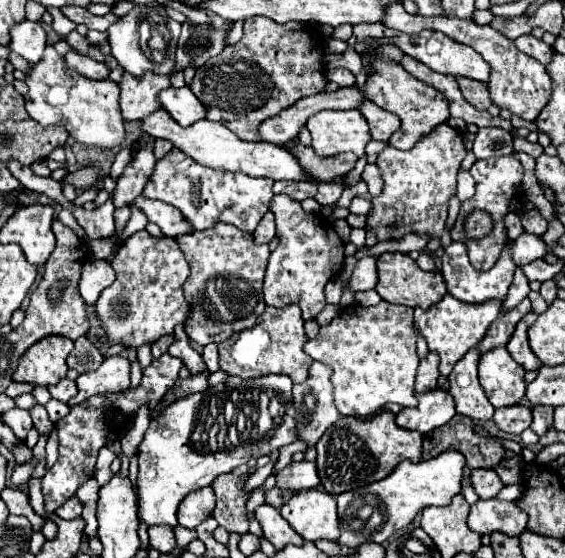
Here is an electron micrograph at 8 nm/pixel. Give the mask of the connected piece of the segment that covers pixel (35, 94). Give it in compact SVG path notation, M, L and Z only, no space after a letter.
M47 46L43 52L43 58L37 64L31 64L31 72L25 76L25 82L29 86L29 92L25 94L25 108L33 120L37 120L43 126L63 126L77 142L83 142L87 146L97 148L113 148L123 144L125 130L123 130L123 118L119 110L119 86L111 80L89 80L81 74L75 74L67 68L65 58L57 54L53 46Z

